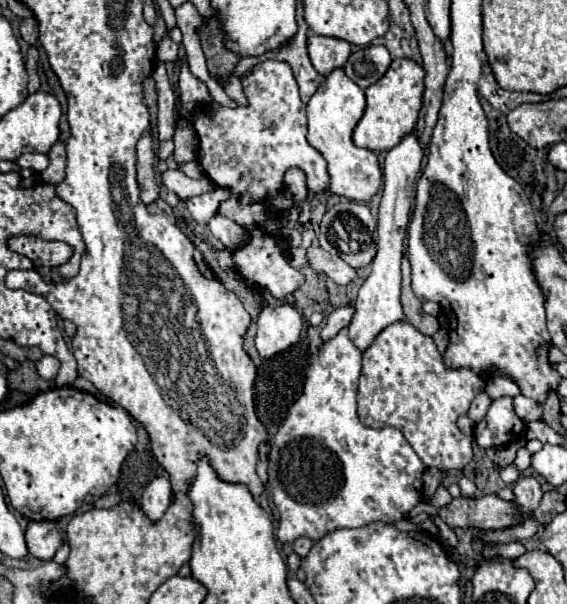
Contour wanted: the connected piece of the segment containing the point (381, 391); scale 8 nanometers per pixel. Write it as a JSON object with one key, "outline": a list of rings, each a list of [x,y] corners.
{"outline":[[[400,320],[386,326],[364,352],[358,418],[370,428],[398,428],[426,466],[462,470],[472,460],[472,436],[462,434],[456,420],[468,412],[472,398],[484,392],[484,386],[472,370],[448,370],[434,340]]]}

